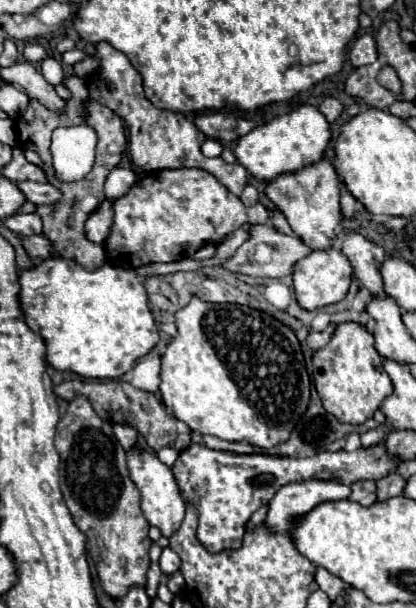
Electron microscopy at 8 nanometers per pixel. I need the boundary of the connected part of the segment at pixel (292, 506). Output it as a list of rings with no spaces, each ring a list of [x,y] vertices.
[[[302,480],[282,486],[270,502],[266,526],[276,532],[288,532],[292,520],[310,512],[316,504],[342,500],[350,496],[350,486],[340,480]]]

